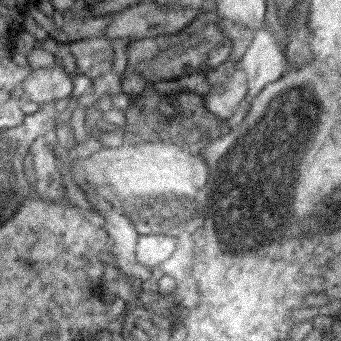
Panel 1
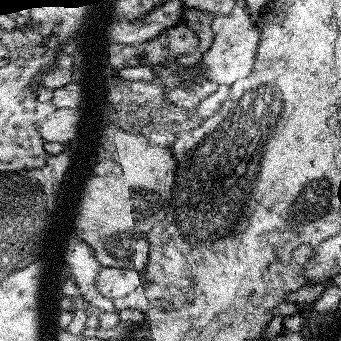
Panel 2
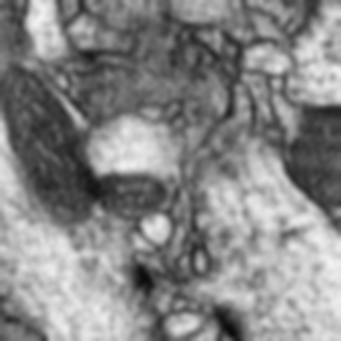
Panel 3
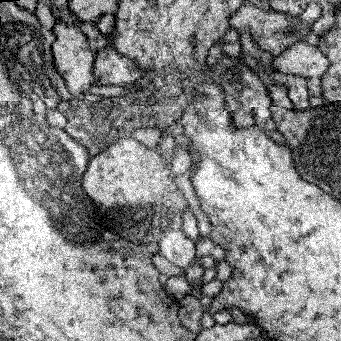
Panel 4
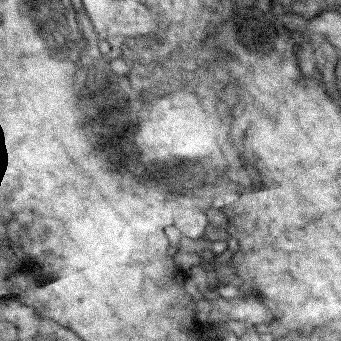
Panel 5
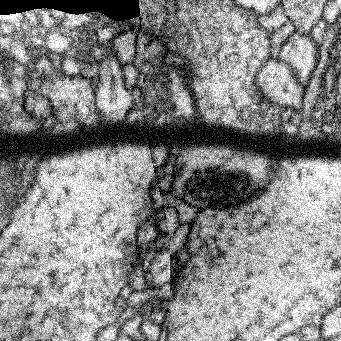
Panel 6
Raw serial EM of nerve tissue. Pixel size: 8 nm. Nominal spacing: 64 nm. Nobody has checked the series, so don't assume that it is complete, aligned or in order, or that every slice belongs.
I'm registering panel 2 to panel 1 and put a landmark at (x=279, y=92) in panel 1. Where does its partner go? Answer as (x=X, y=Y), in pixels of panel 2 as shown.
(x=250, y=89)

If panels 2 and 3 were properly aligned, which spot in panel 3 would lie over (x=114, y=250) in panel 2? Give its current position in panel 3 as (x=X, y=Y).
(x=161, y=195)

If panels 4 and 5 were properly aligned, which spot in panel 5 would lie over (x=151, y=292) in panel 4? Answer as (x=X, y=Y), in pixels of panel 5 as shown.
(x=159, y=261)

